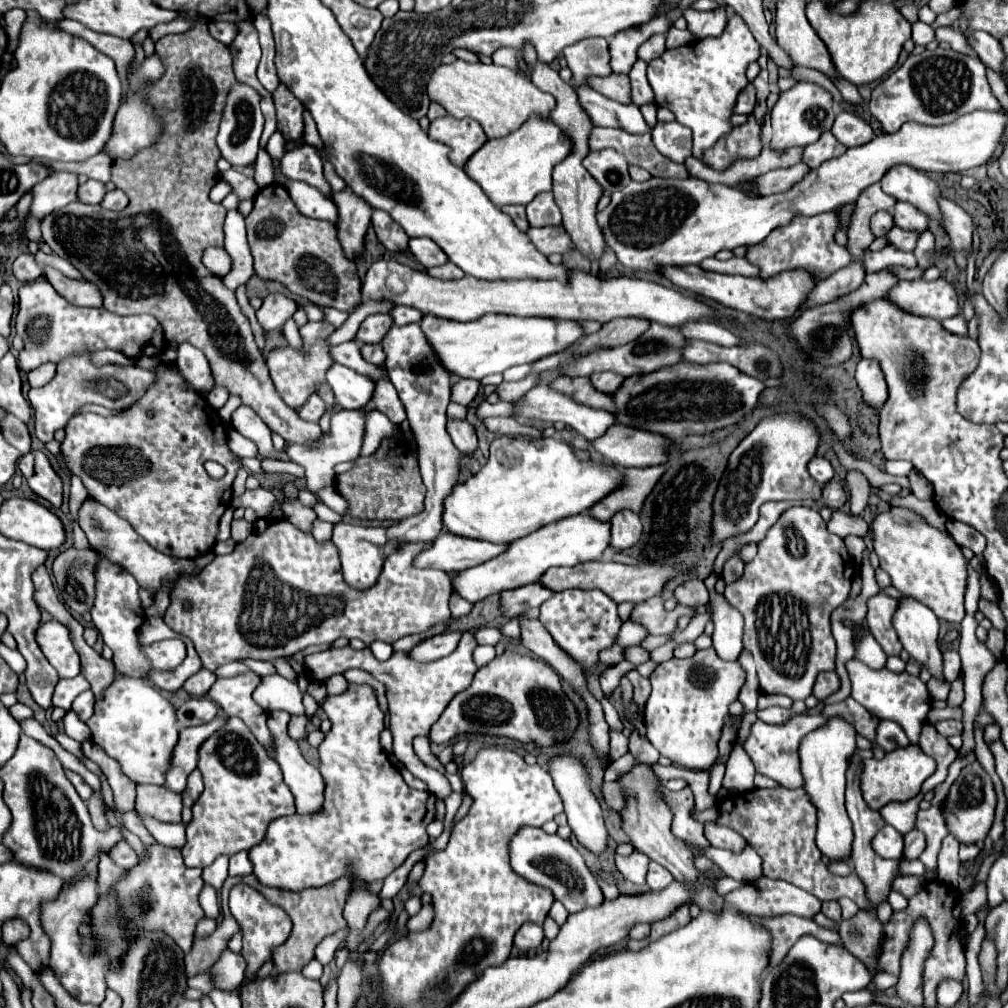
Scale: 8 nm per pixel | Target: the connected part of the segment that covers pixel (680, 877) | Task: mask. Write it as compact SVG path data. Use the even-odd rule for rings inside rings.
M637 763L637 767L631 769L631 773L623 775L619 779L619 783L623 787L627 787L627 807L621 813L621 819L625 823L625 833L631 837L631 843L637 851L645 853L651 861L657 861L659 865L663 865L675 881L681 883L693 883L701 871L697 871L693 867L693 853L687 849L685 841L677 839L671 833L671 811L665 805L665 801L661 799L657 787L661 785L657 781L657 777L651 771L651 765L647 763Z

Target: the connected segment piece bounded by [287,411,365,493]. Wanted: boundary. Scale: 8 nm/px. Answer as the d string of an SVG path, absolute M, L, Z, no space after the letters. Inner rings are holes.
M339 411L331 417L331 433L323 435L319 447L305 447L305 445L293 445L287 449L287 455L291 461L299 463L305 469L305 479L307 479L307 489L311 493L317 493L323 487L331 487L331 477L333 477L333 465L341 461L355 461L361 453L363 445L363 435L365 435L365 411Z

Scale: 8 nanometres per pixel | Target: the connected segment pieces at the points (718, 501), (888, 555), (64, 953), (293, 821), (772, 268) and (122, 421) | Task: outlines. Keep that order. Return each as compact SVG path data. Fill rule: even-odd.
M795 413L765 417L729 457L729 465L713 499L711 541L721 543L751 531L759 519L759 507L767 501L819 499L821 485L807 471L807 463L815 457L817 445L819 435L809 419Z
M891 507L889 511L879 513L871 525L871 533L873 549L879 555L881 569L889 573L897 591L901 591L905 597L927 603L927 607L931 607L939 619L949 623L963 621L967 563L961 547L951 539L949 533L927 525L919 513L907 507Z
M81 875L73 885L61 889L57 901L43 905L43 929L51 937L51 959L49 967L55 971L63 987L81 1003L103 1003L105 999L105 973L107 973L107 957L103 953L95 953L93 957L85 957L81 953L81 937L77 933L79 925L85 923L87 911L97 901L97 881L93 877Z
M351 683L343 695L329 695L323 703L323 711L331 721L331 731L319 745L321 765L319 771L325 779L325 807L317 815L289 815L271 821L263 843L249 851L253 863L253 875L267 887L303 891L307 887L323 887L345 875L351 865L359 879L373 883L383 881L409 857L411 851L427 845L425 827L435 819L435 795L429 791L411 789L401 773L391 765L387 753L379 743L379 735L385 729L385 715L377 705L373 689L367 685Z
M837 209L829 211L829 213L809 217L809 219L799 215L787 227L775 229L763 243L749 247L747 259L761 269L761 273L759 273L761 279L769 279L769 277L773 277L773 275L777 275L781 271L797 269L797 267L811 271L819 279L825 279L831 273L839 271L839 267L847 267L847 263L851 263L849 251L845 247L839 247L835 243L835 239L833 239L837 229L839 229Z
M163 365L155 375L157 381L149 387L147 395L121 415L101 419L101 415L95 413L79 413L71 417L65 427L67 435L61 443L61 455L67 463L67 471L81 477L89 495L127 519L153 549L171 557L197 559L215 545L217 523L233 499L231 483L241 465L237 455L227 447L227 431L217 411L201 395L187 389L187 381L181 377L179 369L175 365ZM149 409L155 413L147 415ZM205 461L221 463L227 473L221 479L209 477L203 467Z

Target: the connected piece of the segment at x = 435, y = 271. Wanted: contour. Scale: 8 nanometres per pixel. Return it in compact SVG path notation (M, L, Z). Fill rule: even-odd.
M445 263L443 267L433 267L429 269L429 275L431 277L437 277L437 279L461 279L465 273L459 271L459 267L455 267L455 263Z

